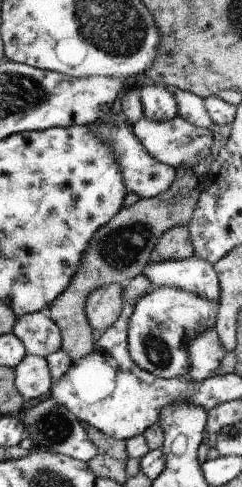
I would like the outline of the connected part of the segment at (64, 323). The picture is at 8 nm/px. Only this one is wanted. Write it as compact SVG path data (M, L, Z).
M179 166L179 168L176 168L177 178L173 182L172 186L167 189L167 192L161 192L161 196L155 195L151 198L141 198L133 205L127 208L123 207L120 212L108 224L104 224L103 227L99 228L99 231L93 236L93 239L89 240L89 246L87 246L87 250L85 250L84 256L83 258L81 258L81 264L79 264L77 272L73 274L72 280L71 282L69 282L68 288L47 309L47 315L49 317L52 317L52 319L56 321L56 323L60 327L61 340L63 341L63 343L61 344L61 350L69 354L69 358L71 358L72 363L77 362L77 360L79 360L80 358L85 358L85 356L89 356L89 354L91 354L91 352L93 352L96 347L93 335L91 335L92 325L89 324L88 317L85 314L85 300L88 300L89 294L91 294L91 292L93 291L97 291L97 288L101 288L103 284L123 284L124 282L132 280L133 278L135 278L135 276L141 275L144 271L144 268L151 260L152 252L155 250L157 243L160 242L160 239L163 238L164 234L167 231L171 230L173 227L189 225L189 222L193 216L193 210L196 210L200 198L199 190L197 190L197 180L193 178L193 174L191 174L191 172L183 172L183 167L187 168L187 166Z

